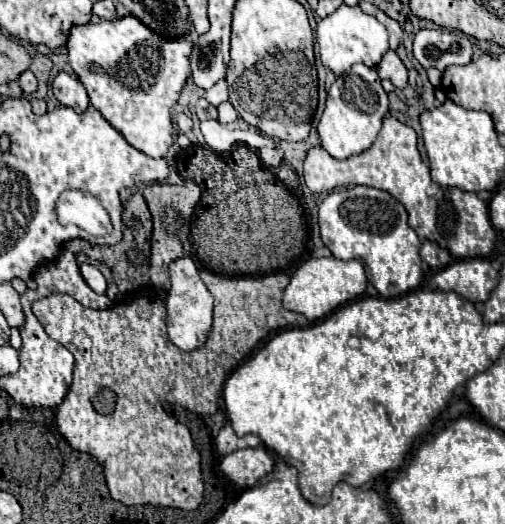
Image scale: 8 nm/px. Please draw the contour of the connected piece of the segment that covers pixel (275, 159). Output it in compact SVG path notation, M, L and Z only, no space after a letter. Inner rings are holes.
M262 147L262 149L258 149L258 155L260 155L260 159L262 159L266 165L270 165L270 167L278 167L278 165L282 163L282 153L280 153L278 149Z

